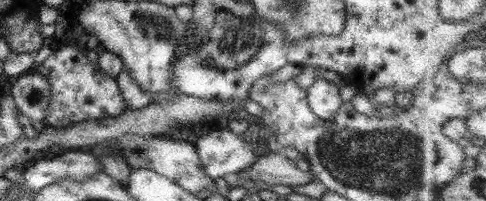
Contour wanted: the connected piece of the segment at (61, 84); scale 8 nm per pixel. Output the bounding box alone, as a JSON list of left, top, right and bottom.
[37,42,125,129]

